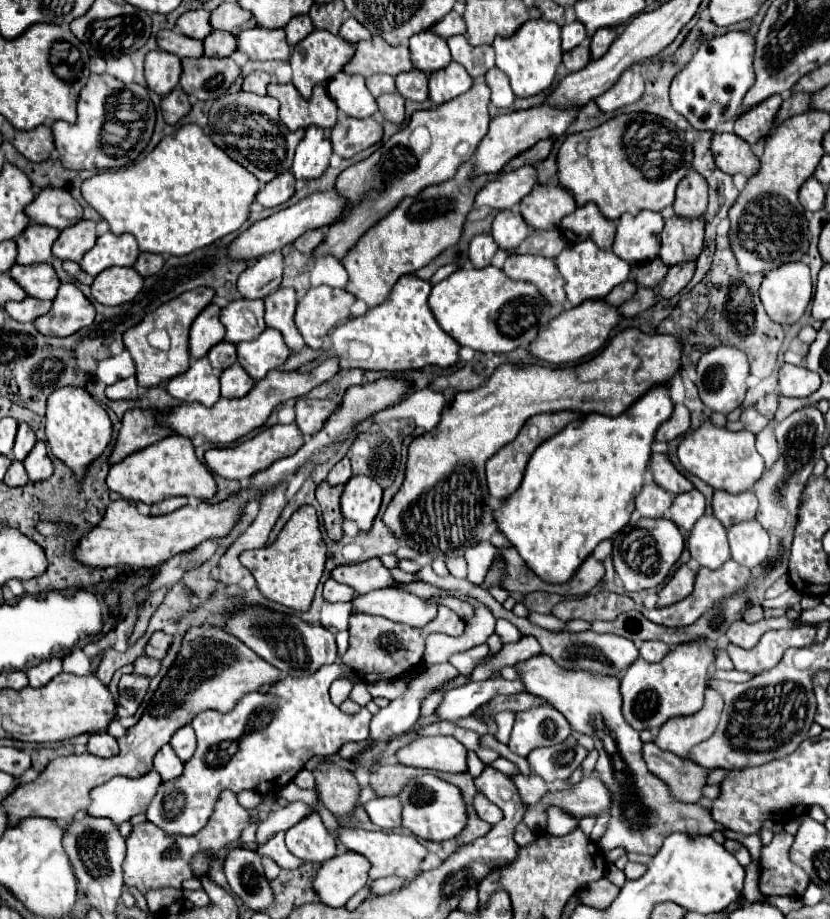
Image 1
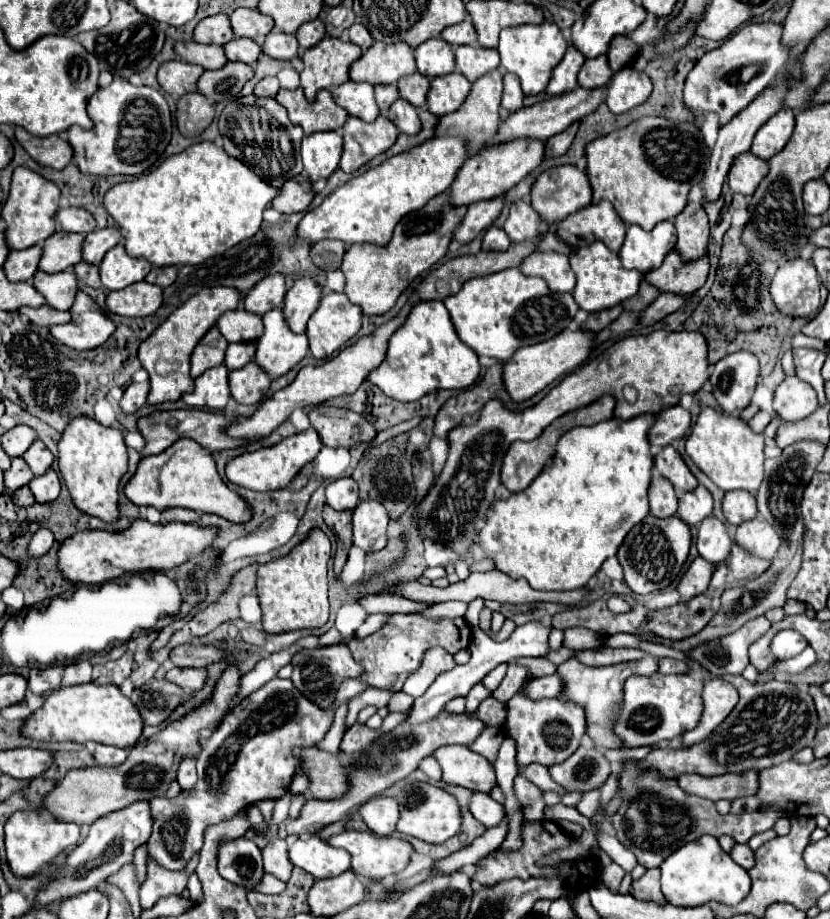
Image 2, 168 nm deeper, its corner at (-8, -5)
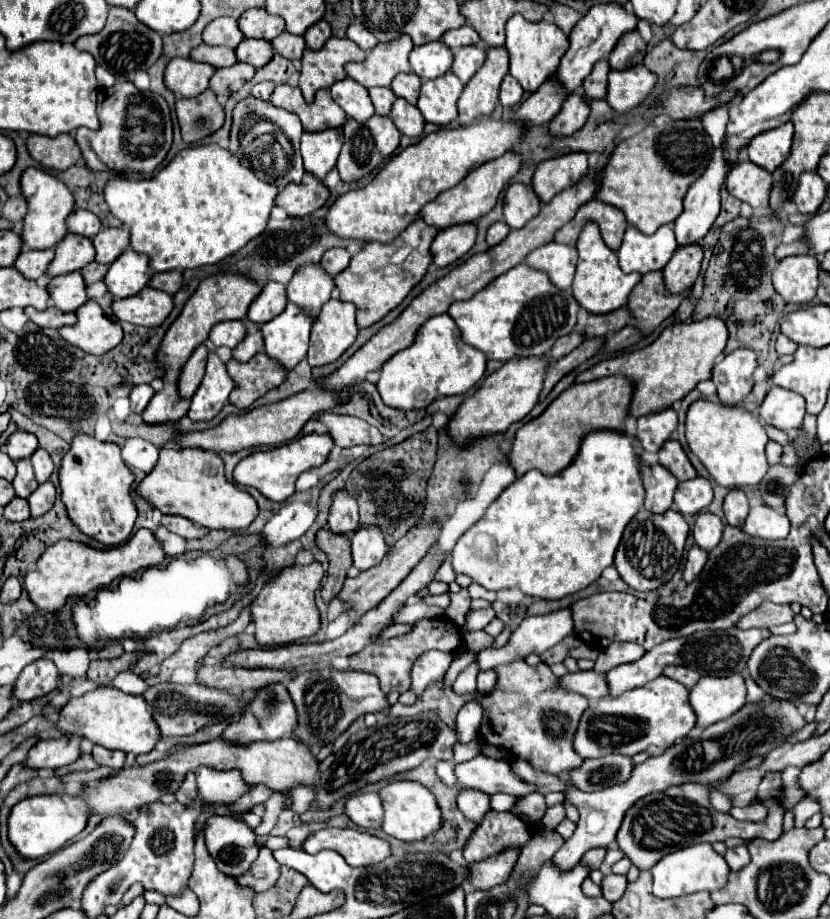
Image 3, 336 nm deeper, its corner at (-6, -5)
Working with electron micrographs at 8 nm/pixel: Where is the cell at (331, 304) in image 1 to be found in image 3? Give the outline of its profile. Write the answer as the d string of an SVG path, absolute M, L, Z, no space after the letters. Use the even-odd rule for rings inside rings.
M329 299L319 319L315 319L311 327L311 343L307 361L311 367L319 367L331 363L343 355L343 351L353 345L357 337L355 323L355 307L353 303L345 303L341 299Z

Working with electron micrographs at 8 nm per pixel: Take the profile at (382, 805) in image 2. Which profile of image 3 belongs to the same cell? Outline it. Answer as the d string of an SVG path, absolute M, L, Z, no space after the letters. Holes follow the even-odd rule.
M355 793L347 799L345 815L363 829L379 829L383 823L383 801L377 793Z

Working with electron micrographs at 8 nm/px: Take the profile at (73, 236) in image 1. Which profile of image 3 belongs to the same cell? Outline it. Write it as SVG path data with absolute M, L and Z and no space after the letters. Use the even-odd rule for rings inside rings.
M101 229L93 237L93 245L95 245L95 261L109 265L129 245L129 231L127 229Z

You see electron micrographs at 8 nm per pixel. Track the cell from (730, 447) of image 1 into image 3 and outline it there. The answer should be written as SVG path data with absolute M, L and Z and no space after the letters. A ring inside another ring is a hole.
M699 399L687 411L687 445L693 455L705 465L709 475L721 487L747 487L757 485L767 473L765 445L769 441L763 423L755 419L745 407L727 407Z

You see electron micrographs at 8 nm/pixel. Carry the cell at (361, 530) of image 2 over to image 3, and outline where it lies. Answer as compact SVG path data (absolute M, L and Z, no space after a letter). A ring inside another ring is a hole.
M359 525L359 529L353 533L351 547L353 547L353 565L359 567L361 571L379 565L383 555L387 553L383 531L377 525Z

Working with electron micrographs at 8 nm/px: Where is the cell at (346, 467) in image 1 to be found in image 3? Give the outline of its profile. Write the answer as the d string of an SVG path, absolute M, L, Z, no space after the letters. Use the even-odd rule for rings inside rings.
M343 489L333 493L327 525L333 533L353 533L355 527L359 527L357 499L351 493Z

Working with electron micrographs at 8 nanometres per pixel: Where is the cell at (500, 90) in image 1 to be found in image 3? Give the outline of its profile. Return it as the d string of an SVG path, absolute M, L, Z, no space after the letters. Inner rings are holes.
M505 75L503 83L501 83L501 93L499 93L499 101L503 107L517 107L521 103L523 97L523 87L519 87L517 79L513 79L511 75Z

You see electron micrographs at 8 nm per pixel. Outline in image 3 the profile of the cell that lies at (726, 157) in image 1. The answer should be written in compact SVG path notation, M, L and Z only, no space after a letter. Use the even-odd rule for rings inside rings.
M743 159L737 163L737 167L733 167L727 175L727 191L737 197L739 201L749 203L751 207L767 207L767 195L771 191L771 173L755 163L751 163L749 159Z

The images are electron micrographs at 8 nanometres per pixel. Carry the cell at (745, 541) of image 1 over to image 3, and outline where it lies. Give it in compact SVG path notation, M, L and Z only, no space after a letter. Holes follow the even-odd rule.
M759 505L749 511L743 531L751 537L759 537L759 539L767 539L767 541L785 539L789 535L789 519L787 519L787 515L781 515L781 513L773 511L771 507Z

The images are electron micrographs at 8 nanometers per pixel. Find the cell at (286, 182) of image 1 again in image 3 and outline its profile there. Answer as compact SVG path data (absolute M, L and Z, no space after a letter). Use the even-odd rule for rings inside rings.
M311 173L303 175L301 183L289 183L275 199L275 205L285 209L289 215L303 217L325 205L329 197L327 187L317 181Z

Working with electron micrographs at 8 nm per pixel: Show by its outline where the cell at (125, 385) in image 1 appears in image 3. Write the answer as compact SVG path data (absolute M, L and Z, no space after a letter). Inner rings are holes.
M137 385L137 387L133 387L131 395L129 395L129 399L131 399L131 411L133 413L141 413L147 407L149 399L153 397L153 393L155 391L153 391L151 385Z

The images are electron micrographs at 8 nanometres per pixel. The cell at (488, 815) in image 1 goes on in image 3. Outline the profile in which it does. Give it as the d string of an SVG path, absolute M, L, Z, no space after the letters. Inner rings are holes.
M463 789L459 793L457 805L459 805L459 811L475 823L481 823L483 817L491 811L489 795L483 791L475 791L475 789Z

